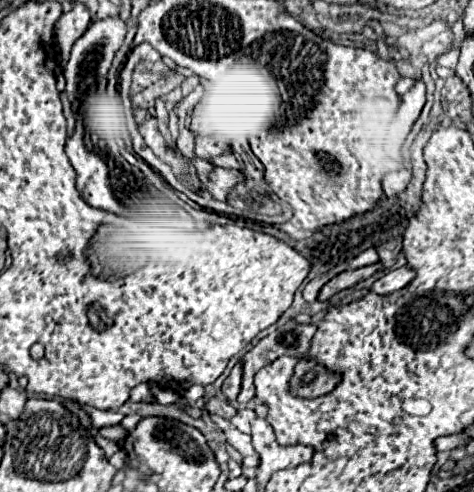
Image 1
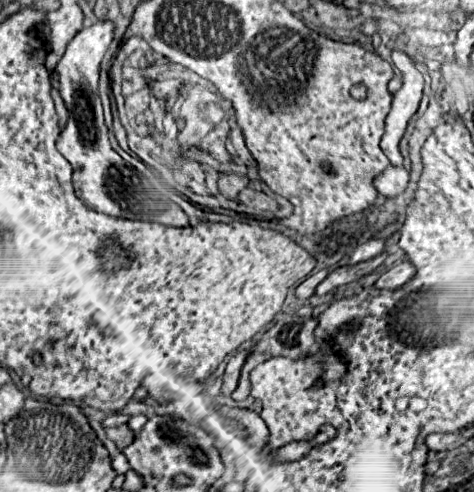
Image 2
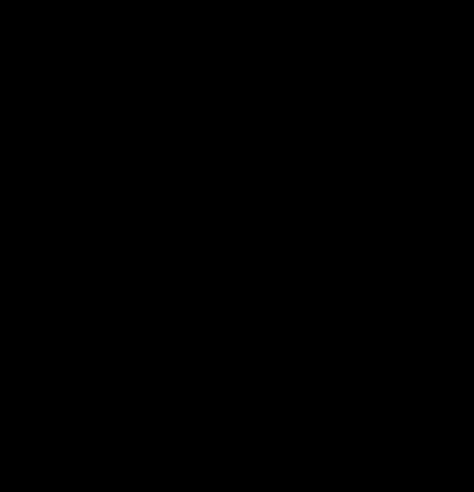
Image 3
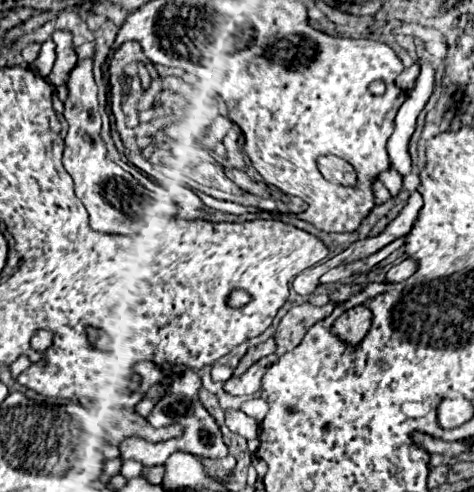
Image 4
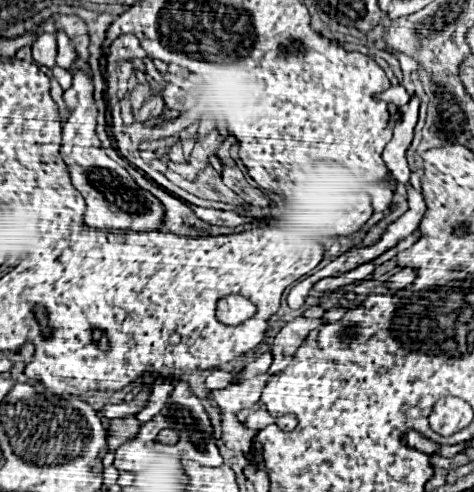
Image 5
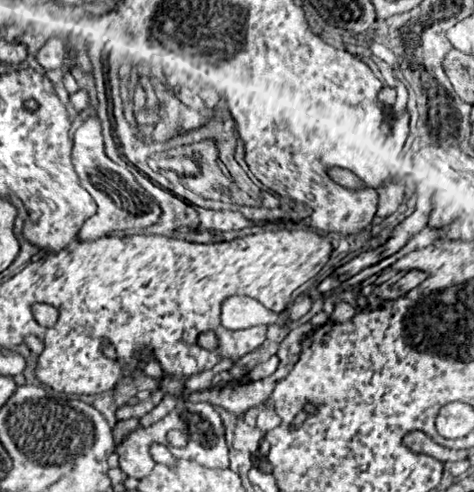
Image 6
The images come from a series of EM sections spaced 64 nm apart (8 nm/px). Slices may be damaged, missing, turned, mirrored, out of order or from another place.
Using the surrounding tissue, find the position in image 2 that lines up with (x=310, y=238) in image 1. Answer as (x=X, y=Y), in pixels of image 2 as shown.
(x=307, y=234)

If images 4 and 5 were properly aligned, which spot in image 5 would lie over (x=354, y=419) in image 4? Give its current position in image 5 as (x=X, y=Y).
(x=353, y=428)

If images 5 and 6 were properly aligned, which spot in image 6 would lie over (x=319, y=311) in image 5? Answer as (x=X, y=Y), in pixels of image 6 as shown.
(x=326, y=314)

